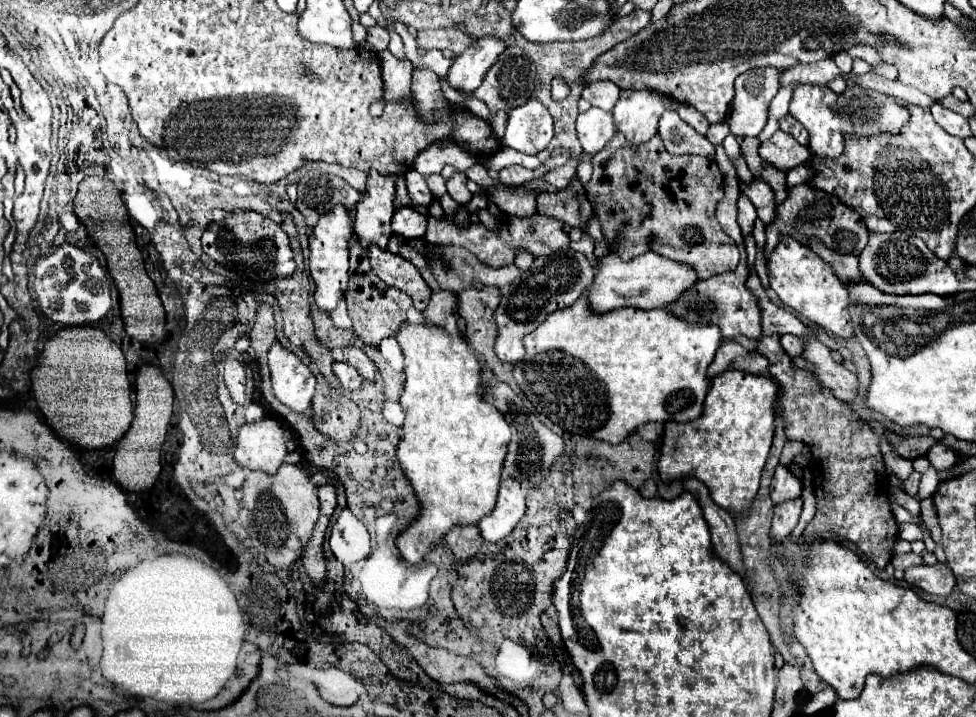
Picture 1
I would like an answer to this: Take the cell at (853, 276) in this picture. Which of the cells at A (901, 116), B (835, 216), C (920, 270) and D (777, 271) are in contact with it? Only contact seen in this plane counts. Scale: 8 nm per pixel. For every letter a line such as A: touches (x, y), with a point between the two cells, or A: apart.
A: apart
B: touches (832, 249)
C: touches (859, 269)
D: touches (828, 265)

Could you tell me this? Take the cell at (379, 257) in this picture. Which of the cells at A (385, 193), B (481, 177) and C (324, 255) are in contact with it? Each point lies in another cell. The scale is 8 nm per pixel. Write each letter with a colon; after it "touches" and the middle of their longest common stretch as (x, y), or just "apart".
A: touches (377, 246)
B: apart
C: apart

